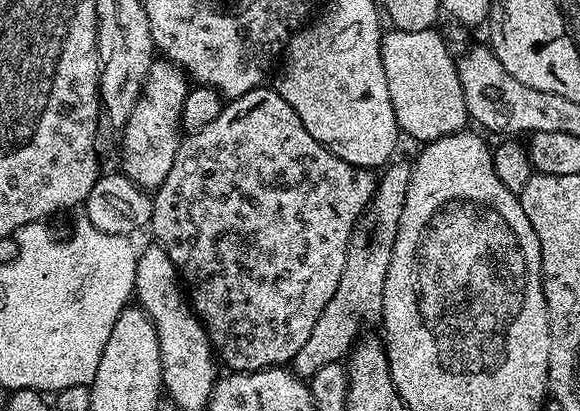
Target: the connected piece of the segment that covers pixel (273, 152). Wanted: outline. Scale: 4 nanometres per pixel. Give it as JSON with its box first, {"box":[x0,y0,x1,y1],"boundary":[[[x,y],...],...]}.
{"box":[152,86,372,372],"boundary":[[[259,86],[242,96],[233,97],[230,104],[219,111],[218,117],[208,122],[197,132],[187,135],[178,145],[178,152],[172,162],[172,170],[168,170],[168,178],[158,185],[152,200],[152,229],[157,243],[168,254],[168,258],[178,269],[184,281],[188,299],[198,317],[206,325],[212,337],[217,359],[227,364],[230,372],[259,372],[261,368],[277,368],[286,366],[294,359],[294,355],[308,342],[308,334],[312,334],[312,326],[316,326],[316,318],[328,306],[332,294],[336,294],[340,278],[344,274],[346,254],[351,247],[350,231],[362,212],[362,207],[372,200],[371,173],[359,170],[353,164],[344,162],[334,155],[326,145],[321,144],[300,122],[300,118],[288,106],[286,96],[281,91]]]}

